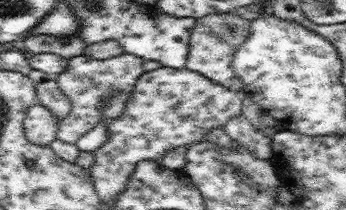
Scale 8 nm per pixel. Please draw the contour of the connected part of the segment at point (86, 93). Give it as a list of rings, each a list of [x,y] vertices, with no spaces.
[[[126,52],[104,60],[86,54],[70,58],[68,67],[55,79],[71,103],[69,114],[58,122],[57,138],[64,143],[75,144],[98,122],[120,117],[124,113],[125,103],[132,95],[133,87],[145,72],[144,62],[141,57]]]

